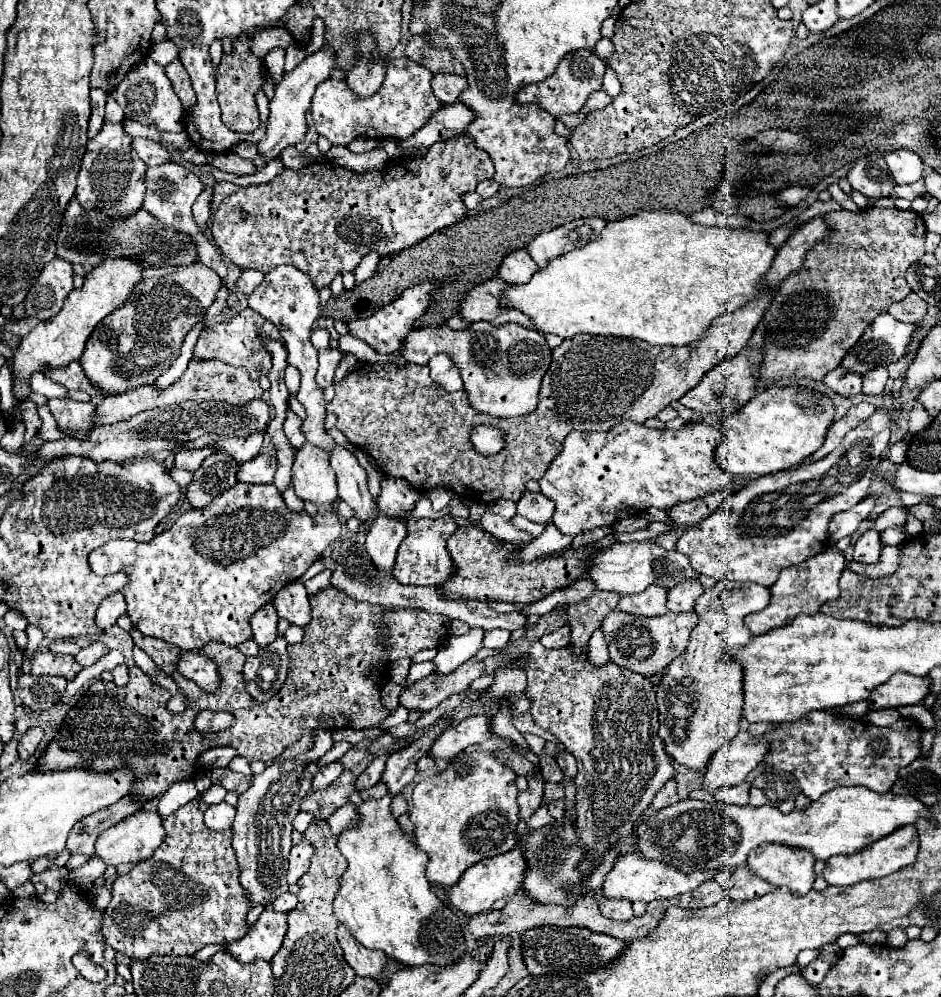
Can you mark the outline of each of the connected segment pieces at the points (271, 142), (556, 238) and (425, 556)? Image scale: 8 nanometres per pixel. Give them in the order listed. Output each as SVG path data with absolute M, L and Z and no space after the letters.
M323 46L319 52L315 52L313 56L307 56L293 72L285 74L283 80L277 84L275 88L275 96L269 102L269 120L267 120L267 136L257 144L259 156L265 162L277 160L281 156L281 152L287 146L293 146L297 142L305 140L307 134L307 120L305 114L311 108L311 98L315 94L315 88L329 78L329 74L335 70L335 56L333 50L329 46Z
M601 218L573 220L555 230L543 232L527 246L527 250L541 270L549 264L549 260L597 240L605 226L607 226L607 222Z
M455 516L439 520L431 518L407 518L407 536L399 546L393 576L401 584L409 586L441 586L455 574L455 564L447 552L447 538L457 530Z

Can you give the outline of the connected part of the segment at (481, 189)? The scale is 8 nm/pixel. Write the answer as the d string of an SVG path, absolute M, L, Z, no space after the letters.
M483 180L477 184L475 192L481 196L481 198L491 198L495 192L499 190L499 184L495 180Z

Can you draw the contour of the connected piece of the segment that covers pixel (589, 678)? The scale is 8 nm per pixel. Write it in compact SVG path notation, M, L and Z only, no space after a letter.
M533 642L531 648L529 648L529 654L531 654L531 660L525 668L525 674L527 674L527 696L531 698L531 716L535 720L535 724L551 734L555 734L555 738L567 748L567 752L571 752L577 760L577 768L579 768L579 774L575 778L575 786L577 786L577 800L575 800L575 826L577 826L577 834L581 838L581 844L587 848L589 852L589 858L583 862L583 864L589 864L589 870L597 868L603 854L615 844L615 842L629 842L631 838L631 830L633 830L633 824L643 816L643 812L649 808L653 796L657 794L657 790L669 780L673 778L675 770L671 766L671 760L667 758L665 750L663 750L663 740L659 738L657 730L659 730L659 718L657 718L657 702L655 702L655 692L653 692L653 686L647 682L649 678L641 676L641 674L631 674L629 670L625 668L619 668L615 666L613 662L605 664L603 668L593 668L591 664L587 664L587 656L573 656L567 648L559 648L559 650L547 650L541 642Z

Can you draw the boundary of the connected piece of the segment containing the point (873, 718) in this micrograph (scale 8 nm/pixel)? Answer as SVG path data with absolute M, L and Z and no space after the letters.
M881 708L881 710L869 710L867 712L867 720L879 728L895 724L901 718L901 714L897 712L897 708Z

